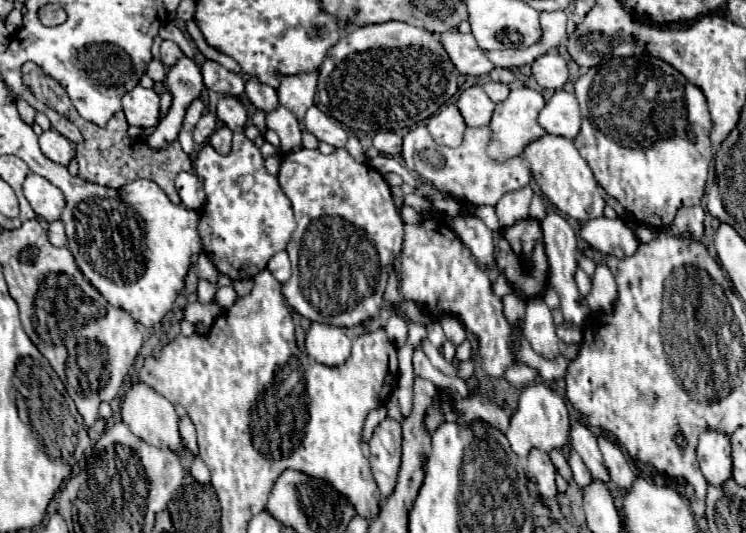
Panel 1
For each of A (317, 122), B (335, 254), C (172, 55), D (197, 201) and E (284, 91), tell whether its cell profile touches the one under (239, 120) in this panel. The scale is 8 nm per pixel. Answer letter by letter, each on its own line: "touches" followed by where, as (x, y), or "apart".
A: apart
B: touches (291, 208)
C: apart
D: touches (202, 189)
E: apart

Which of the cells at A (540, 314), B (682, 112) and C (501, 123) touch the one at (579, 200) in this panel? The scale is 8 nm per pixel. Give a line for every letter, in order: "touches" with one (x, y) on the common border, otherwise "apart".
A: apart
B: touches (588, 165)
C: touches (530, 143)

